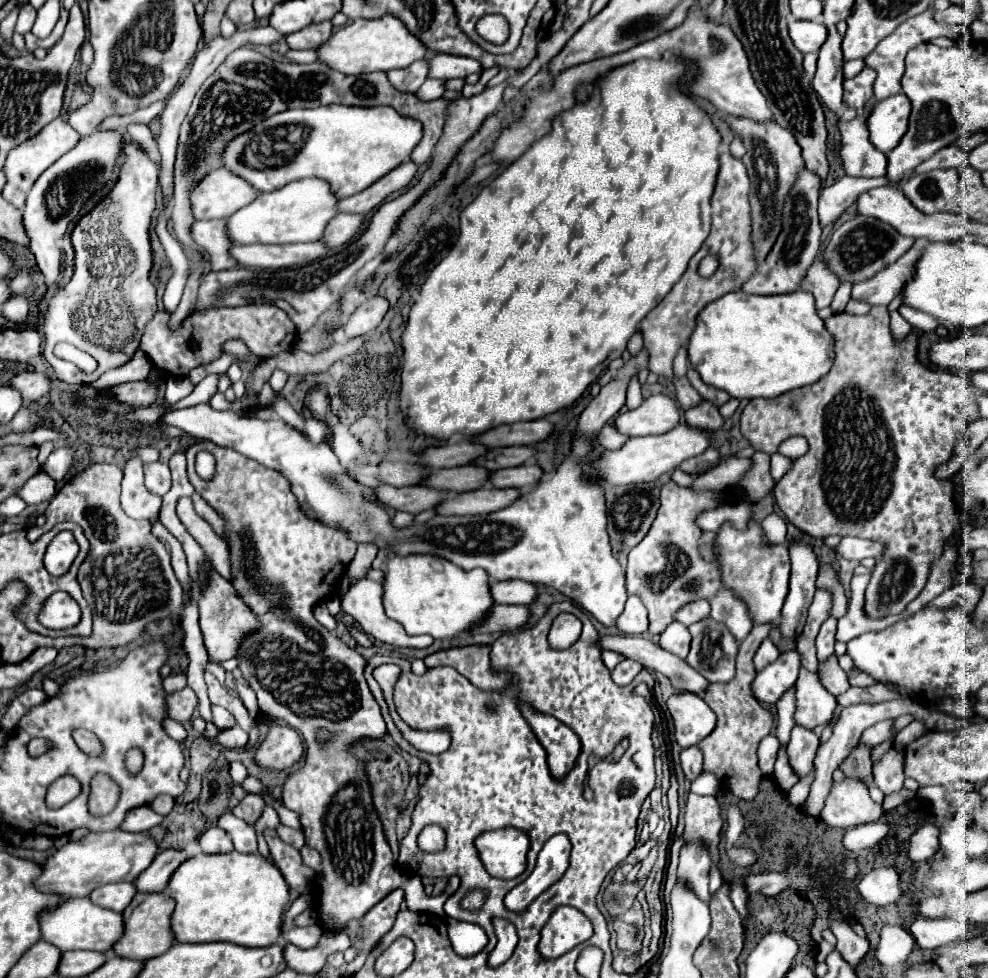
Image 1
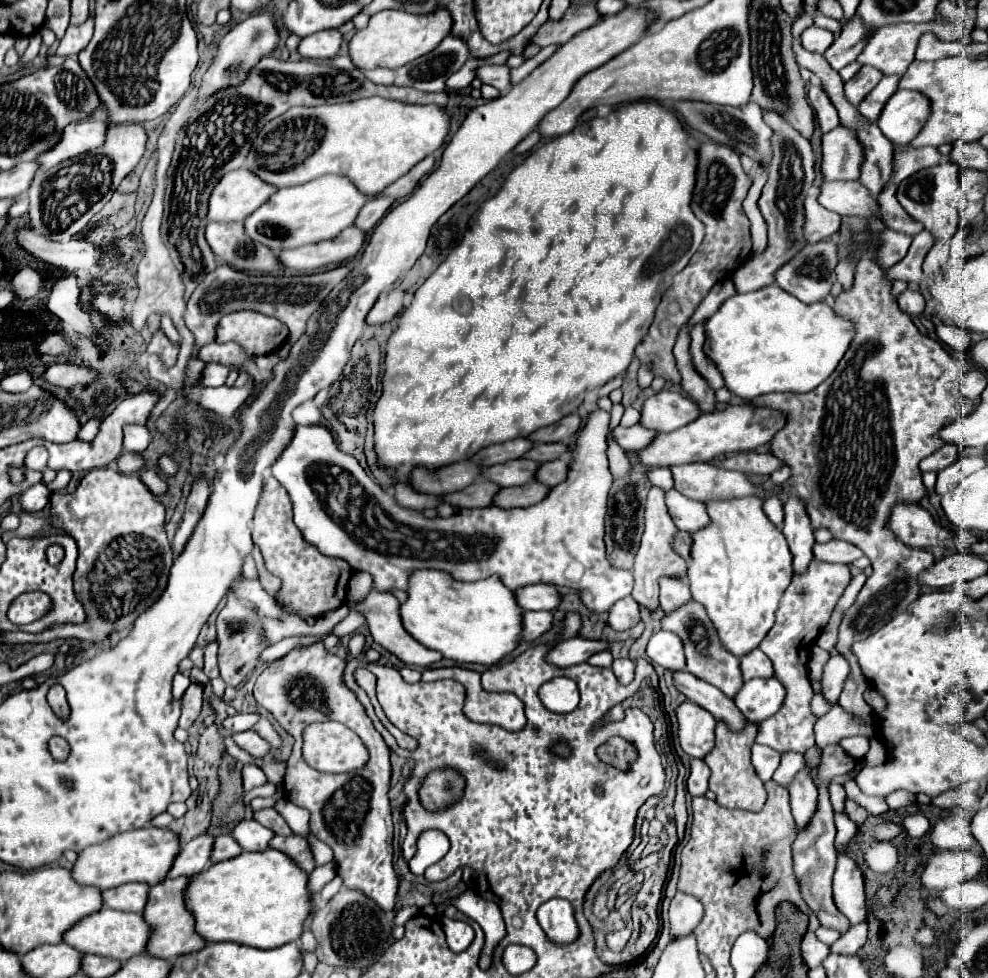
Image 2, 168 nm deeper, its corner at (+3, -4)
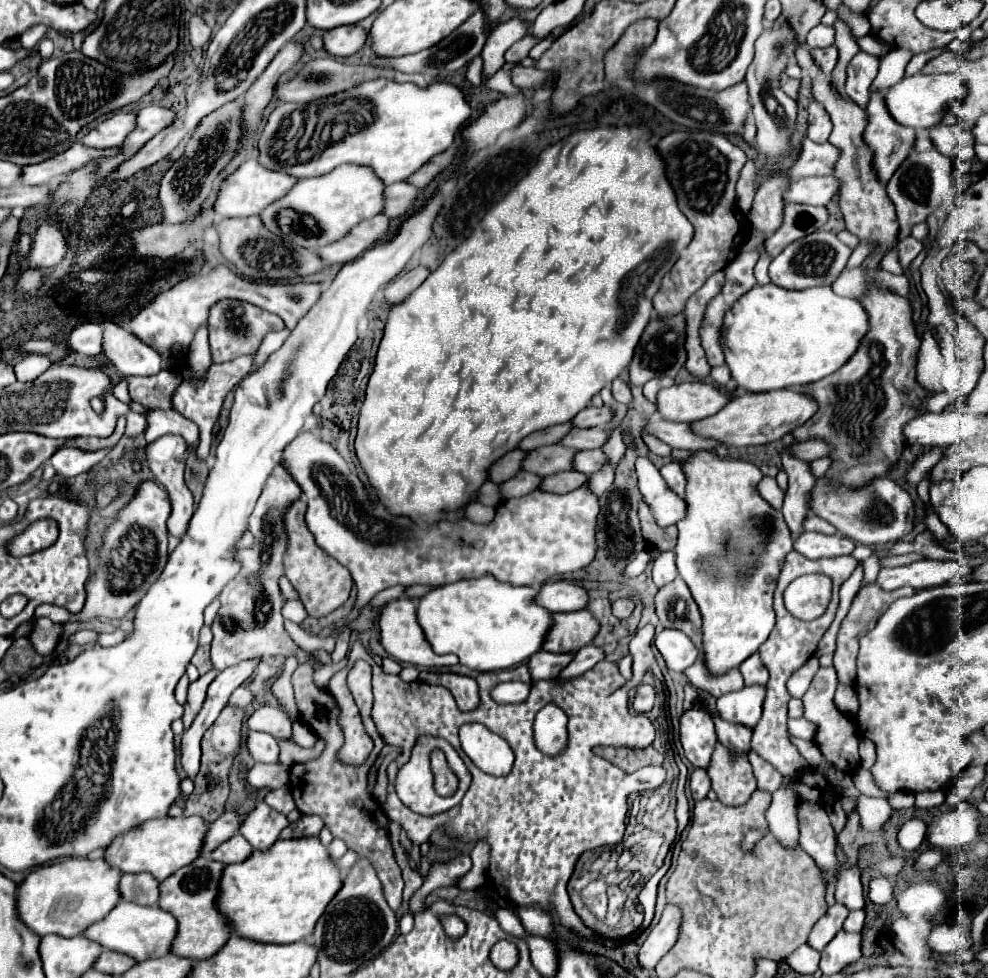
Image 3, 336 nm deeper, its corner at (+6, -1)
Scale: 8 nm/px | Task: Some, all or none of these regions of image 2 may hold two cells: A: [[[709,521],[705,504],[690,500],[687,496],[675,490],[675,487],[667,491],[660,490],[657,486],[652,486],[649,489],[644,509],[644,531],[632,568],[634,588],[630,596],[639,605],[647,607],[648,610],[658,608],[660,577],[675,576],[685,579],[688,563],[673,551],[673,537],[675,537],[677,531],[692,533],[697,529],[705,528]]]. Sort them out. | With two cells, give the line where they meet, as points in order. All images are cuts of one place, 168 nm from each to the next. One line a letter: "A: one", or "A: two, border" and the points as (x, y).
A: two, border (665, 491), (665, 507), (674, 526), (678, 530)

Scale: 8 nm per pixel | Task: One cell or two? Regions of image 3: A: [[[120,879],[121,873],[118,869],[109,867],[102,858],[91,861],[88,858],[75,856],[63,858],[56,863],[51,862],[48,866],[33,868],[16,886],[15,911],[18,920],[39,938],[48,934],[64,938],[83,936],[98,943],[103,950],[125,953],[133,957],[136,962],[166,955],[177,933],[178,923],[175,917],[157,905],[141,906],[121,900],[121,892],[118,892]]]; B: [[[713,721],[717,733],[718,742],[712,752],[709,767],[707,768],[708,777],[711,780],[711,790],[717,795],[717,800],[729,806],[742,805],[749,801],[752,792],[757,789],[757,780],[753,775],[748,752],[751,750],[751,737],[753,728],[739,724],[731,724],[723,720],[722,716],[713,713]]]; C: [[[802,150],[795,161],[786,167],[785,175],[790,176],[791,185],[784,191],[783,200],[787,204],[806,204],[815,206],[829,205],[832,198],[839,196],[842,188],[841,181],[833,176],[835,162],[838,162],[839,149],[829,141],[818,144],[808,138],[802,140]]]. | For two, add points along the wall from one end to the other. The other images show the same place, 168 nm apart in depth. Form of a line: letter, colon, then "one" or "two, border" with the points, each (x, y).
A: two, border (120, 899), (104, 916), (99, 920), (95, 920), (82, 933), (83, 935)
B: two, border (718, 742), (727, 746), (734, 753), (744, 751), (746, 753)
C: two, border (832, 175), (803, 176), (791, 180)

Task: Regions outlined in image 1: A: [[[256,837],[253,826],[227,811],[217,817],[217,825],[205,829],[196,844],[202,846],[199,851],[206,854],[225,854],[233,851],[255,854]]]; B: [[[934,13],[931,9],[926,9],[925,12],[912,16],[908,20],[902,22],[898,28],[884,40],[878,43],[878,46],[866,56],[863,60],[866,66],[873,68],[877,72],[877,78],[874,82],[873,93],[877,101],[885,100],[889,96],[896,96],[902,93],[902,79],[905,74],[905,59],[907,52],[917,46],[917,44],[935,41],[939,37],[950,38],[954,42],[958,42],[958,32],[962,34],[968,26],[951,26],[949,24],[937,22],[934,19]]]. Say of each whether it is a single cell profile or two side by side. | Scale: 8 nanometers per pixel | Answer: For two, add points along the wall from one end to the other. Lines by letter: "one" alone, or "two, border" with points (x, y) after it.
A: two, border (217, 824), (228, 836), (234, 850)
B: one

